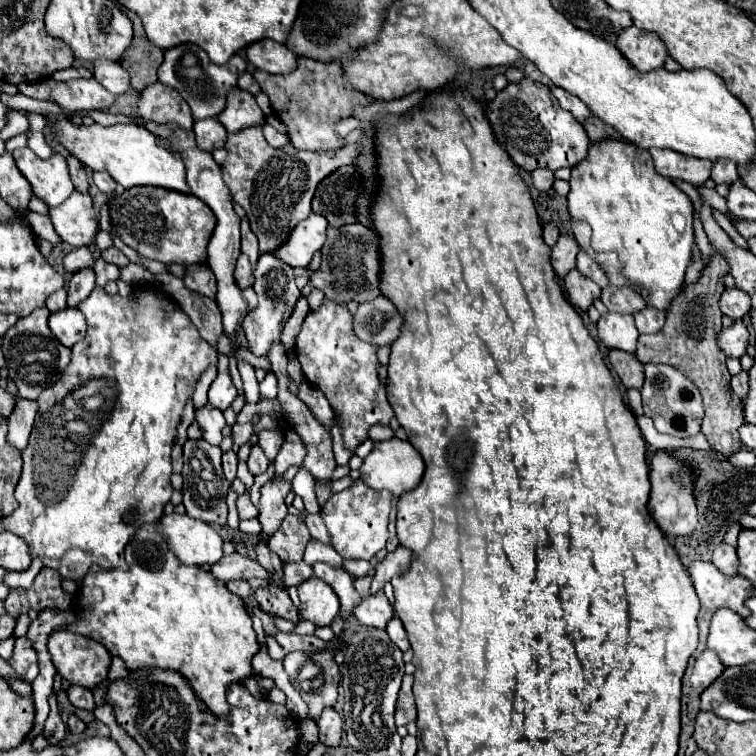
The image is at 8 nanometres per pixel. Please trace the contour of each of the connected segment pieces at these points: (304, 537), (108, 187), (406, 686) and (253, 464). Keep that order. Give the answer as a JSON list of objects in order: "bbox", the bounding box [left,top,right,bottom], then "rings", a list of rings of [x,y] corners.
[{"bbox":[267,514,310,562],"rings":[[[288,514],[280,528],[268,538],[267,545],[283,562],[298,562],[303,559],[308,542],[310,532],[304,518]]]},{"bbox":[94,172,116,194],"rings":[[[94,172],[94,184],[104,194],[112,194],[116,190],[116,182],[112,180],[112,176],[108,172]]]},{"bbox":[396,676,416,726],"rings":[[[404,676],[402,688],[396,702],[396,726],[406,726],[416,720],[416,706],[414,706],[414,694],[412,694],[412,676]]]},{"bbox":[248,444,270,476],"rings":[[[260,444],[252,446],[250,458],[248,458],[248,468],[250,468],[250,472],[252,472],[254,476],[258,476],[258,474],[262,474],[262,472],[268,470],[268,464],[270,464],[270,462],[268,462],[266,454],[262,452],[262,446],[260,446]]]}]

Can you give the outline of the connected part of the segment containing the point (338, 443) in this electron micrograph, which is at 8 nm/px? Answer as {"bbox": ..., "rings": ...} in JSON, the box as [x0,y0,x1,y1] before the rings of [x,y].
{"bbox":[332,422,352,466],"rings":[[[334,422],[332,426],[332,440],[334,440],[334,456],[336,456],[336,462],[342,466],[342,464],[348,464],[348,460],[352,458],[352,454],[342,446],[342,436],[340,436],[340,428],[338,424]]]}

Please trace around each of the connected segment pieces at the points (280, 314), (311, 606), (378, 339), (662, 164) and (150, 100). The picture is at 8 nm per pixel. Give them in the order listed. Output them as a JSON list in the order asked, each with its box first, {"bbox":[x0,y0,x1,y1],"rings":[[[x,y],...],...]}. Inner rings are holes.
[{"bbox":[242,254,300,356],"rings":[[[262,254],[260,256],[256,270],[254,270],[254,276],[256,276],[254,290],[258,294],[258,306],[242,320],[242,328],[246,332],[250,352],[254,356],[268,356],[270,348],[280,342],[284,322],[292,314],[296,300],[300,298],[300,290],[296,288],[292,268],[286,266],[286,262],[282,262],[280,258],[274,258],[274,254]]]},{"bbox":[298,576,340,626],"rings":[[[314,576],[298,586],[298,596],[300,596],[300,616],[304,620],[314,622],[316,626],[330,626],[334,616],[338,616],[340,612],[338,596],[326,582]]]},{"bbox":[354,296,402,346],"rings":[[[384,296],[376,298],[374,302],[360,304],[358,312],[354,314],[356,336],[376,346],[392,344],[400,336],[402,326],[402,314],[398,314],[398,308]]]},{"bbox":[650,150,712,186],"rings":[[[650,150],[650,154],[654,158],[654,170],[670,180],[702,186],[710,178],[712,164],[706,160],[686,158],[674,150]]]},{"bbox":[136,82,194,130],"rings":[[[154,82],[140,92],[136,114],[138,118],[152,120],[156,124],[178,124],[184,130],[192,130],[194,124],[194,116],[186,100],[162,82]]]}]

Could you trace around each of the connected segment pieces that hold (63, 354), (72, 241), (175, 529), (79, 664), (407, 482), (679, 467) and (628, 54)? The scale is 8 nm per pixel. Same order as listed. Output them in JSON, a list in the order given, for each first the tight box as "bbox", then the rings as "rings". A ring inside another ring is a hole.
[{"bbox":[2,308,72,400],"rings":[[[38,308],[30,316],[20,318],[16,322],[16,326],[12,326],[2,336],[2,352],[6,356],[8,374],[10,374],[10,380],[16,384],[20,398],[36,400],[38,394],[42,390],[46,390],[46,386],[52,386],[62,376],[62,370],[70,362],[72,350],[62,346],[58,342],[58,338],[54,338],[52,330],[48,328],[48,316],[50,314],[48,308]]]},{"bbox":[48,192,98,248],"rings":[[[72,192],[68,200],[64,200],[56,208],[50,208],[48,214],[62,242],[74,248],[88,246],[98,232],[92,198],[88,194]]]},{"bbox":[160,514,224,564],"rings":[[[164,514],[160,520],[160,532],[168,538],[172,552],[184,564],[216,564],[224,556],[224,540],[206,522],[194,520],[188,514]]]},{"bbox":[48,628,110,690],"rings":[[[62,628],[62,630],[56,630],[54,634],[50,634],[48,652],[52,656],[52,662],[58,670],[58,674],[62,678],[66,678],[70,684],[80,684],[80,686],[92,690],[108,678],[110,652],[100,642],[94,642],[92,638],[82,638],[80,634],[74,634],[74,632]]]},{"bbox":[360,440,424,496],"rings":[[[386,440],[386,442],[376,442],[374,450],[364,458],[364,464],[360,468],[360,480],[376,490],[390,490],[394,496],[400,496],[408,490],[412,490],[414,486],[418,486],[418,482],[422,480],[424,474],[424,460],[418,454],[418,450],[406,442],[406,440]]]},{"bbox":[648,452,696,536],"rings":[[[658,452],[652,458],[652,472],[650,472],[650,482],[652,482],[652,492],[648,500],[648,512],[660,526],[660,530],[670,536],[688,536],[696,528],[696,504],[692,496],[692,478],[690,470],[686,468],[684,462],[676,460],[670,452]]]},{"bbox":[616,26,668,72],"rings":[[[630,26],[620,32],[616,48],[638,72],[658,70],[668,58],[668,50],[662,38],[658,38],[658,34],[654,32],[638,30],[636,26]]]}]

